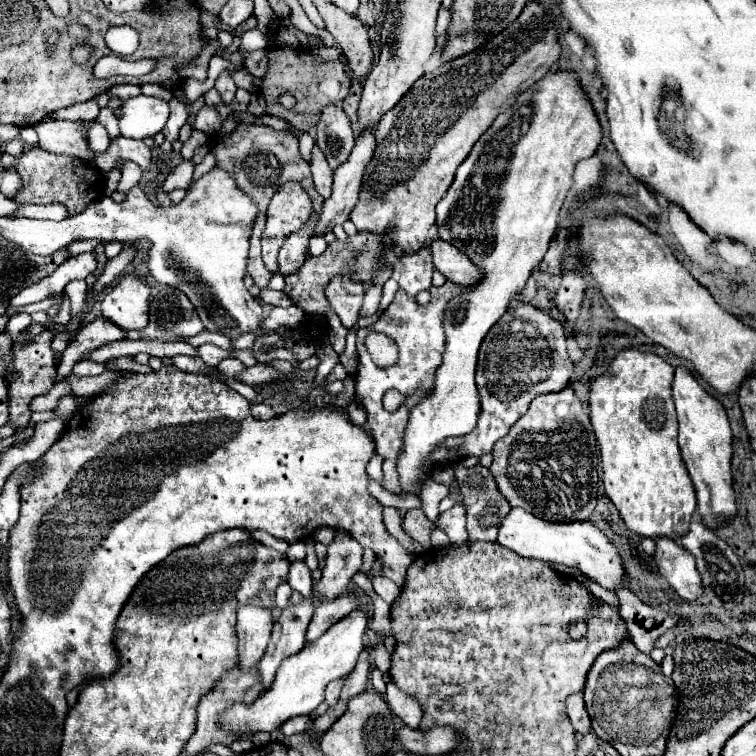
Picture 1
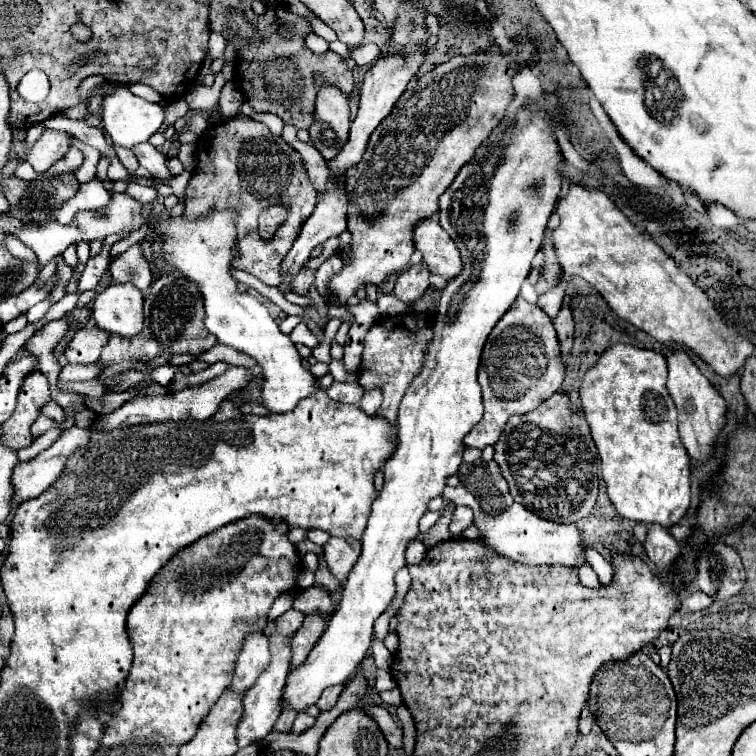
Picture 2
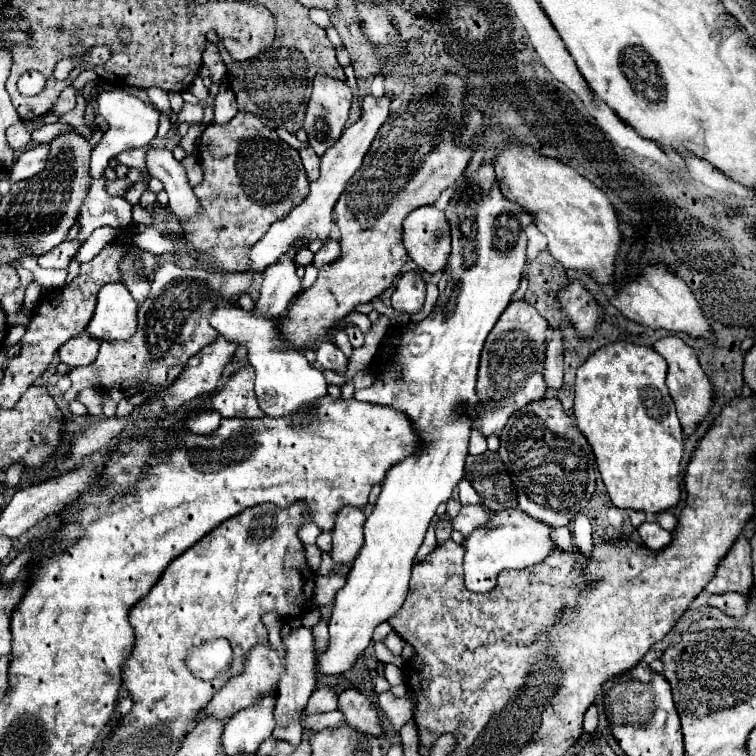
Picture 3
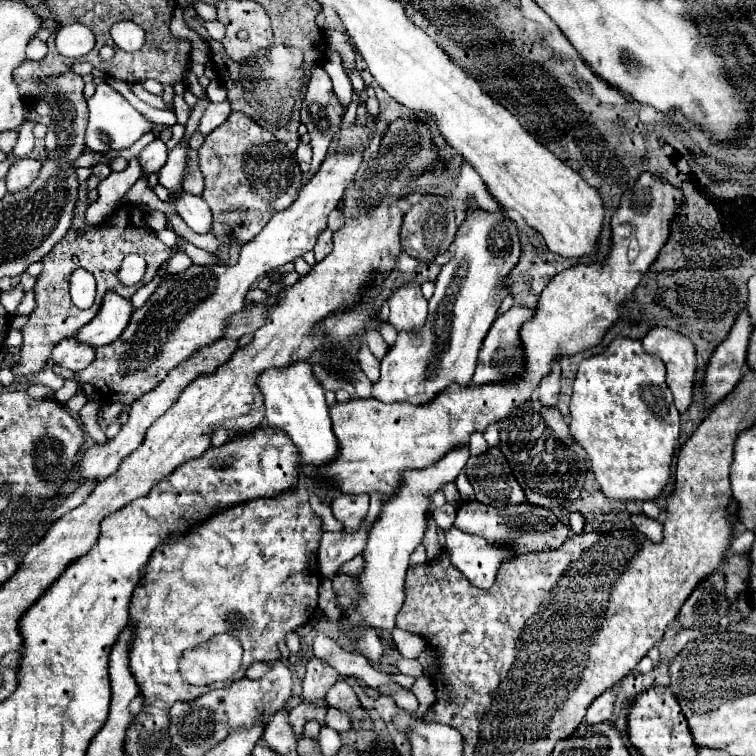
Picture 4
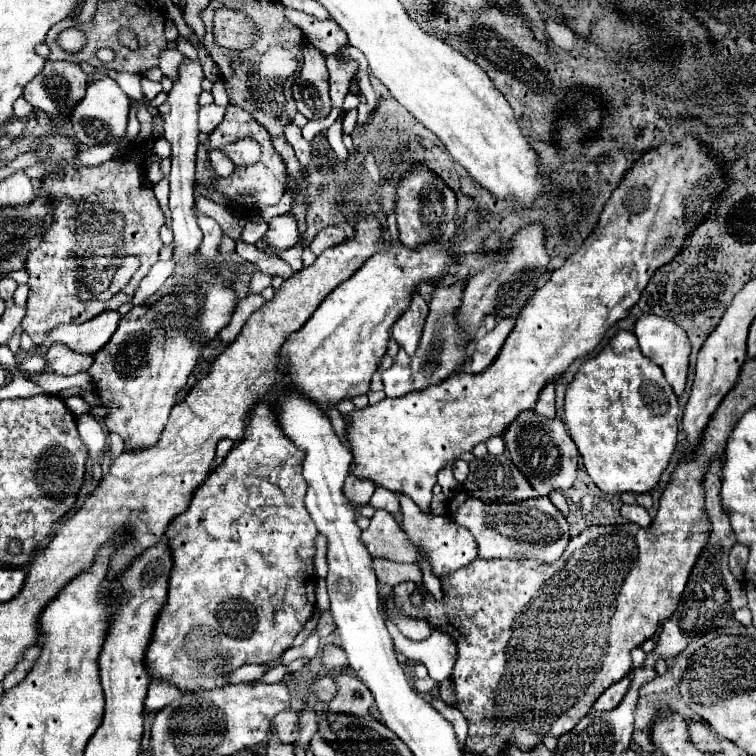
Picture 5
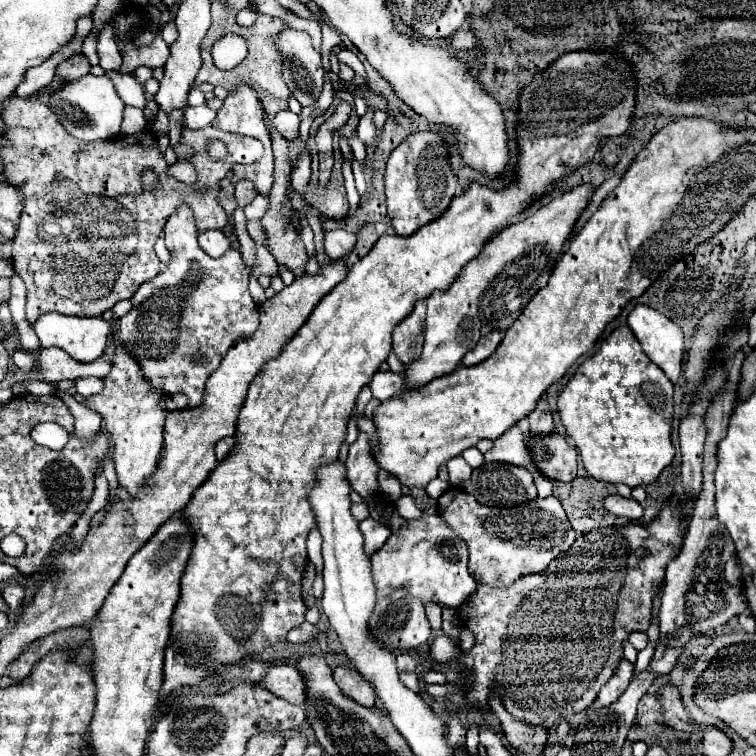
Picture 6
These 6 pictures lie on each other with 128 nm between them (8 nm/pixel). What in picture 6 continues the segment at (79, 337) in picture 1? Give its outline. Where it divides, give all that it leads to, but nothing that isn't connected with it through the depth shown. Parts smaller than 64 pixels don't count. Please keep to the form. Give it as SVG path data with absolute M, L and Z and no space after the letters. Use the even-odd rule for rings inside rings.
M112 334L106 346L106 352L102 358L94 360L92 364L80 364L78 360L72 360L64 350L60 348L42 348L38 354L38 370L36 376L38 380L44 382L60 382L60 380L76 380L78 376L106 376L110 366L112 366L112 352L114 352L114 342Z

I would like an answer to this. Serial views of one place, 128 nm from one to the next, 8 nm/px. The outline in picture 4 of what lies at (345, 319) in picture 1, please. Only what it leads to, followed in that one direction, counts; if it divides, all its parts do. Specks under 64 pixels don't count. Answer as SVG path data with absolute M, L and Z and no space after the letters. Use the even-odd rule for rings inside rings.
M324 230L314 246L314 254L316 254L316 262L322 260L324 256L328 256L332 252L332 230Z

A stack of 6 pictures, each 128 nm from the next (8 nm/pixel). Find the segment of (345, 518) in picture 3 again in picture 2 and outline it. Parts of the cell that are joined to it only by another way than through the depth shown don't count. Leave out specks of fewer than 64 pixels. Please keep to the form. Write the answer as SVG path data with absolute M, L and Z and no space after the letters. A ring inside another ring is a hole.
M338 538L328 540L328 544L324 546L324 558L330 574L338 582L344 582L348 578L348 572L352 570L352 564L356 564L360 550L362 544L358 540L338 540Z

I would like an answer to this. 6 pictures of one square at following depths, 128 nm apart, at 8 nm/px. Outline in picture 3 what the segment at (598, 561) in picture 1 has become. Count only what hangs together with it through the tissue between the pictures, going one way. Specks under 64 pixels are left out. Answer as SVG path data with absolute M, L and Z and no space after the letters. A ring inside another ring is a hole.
M462 480L458 484L459 489L459 500L462 504L481 504L482 500L479 494L466 482L466 480ZM520 508L494 512L484 528L476 528L463 542L466 551L463 561L466 586L474 592L490 592L496 586L496 576L500 570L520 570L542 562L558 548L552 542L550 532L552 528L548 524L528 516Z

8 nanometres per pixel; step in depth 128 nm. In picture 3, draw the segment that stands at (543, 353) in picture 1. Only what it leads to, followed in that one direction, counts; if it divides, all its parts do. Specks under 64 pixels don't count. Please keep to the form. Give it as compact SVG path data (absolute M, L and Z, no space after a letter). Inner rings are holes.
M514 300L502 312L500 320L486 338L476 392L482 404L482 416L474 420L474 428L484 436L500 434L510 414L546 398L548 386L544 384L544 352L546 352L548 322L526 300Z

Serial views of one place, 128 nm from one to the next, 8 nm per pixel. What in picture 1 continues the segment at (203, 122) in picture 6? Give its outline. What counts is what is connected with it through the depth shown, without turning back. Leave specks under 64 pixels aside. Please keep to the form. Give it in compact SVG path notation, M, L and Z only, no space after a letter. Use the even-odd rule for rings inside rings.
M224 70L218 78L216 78L216 84L214 88L220 92L224 104L232 104L234 102L234 94L236 94L236 84L232 80L232 74L230 70Z

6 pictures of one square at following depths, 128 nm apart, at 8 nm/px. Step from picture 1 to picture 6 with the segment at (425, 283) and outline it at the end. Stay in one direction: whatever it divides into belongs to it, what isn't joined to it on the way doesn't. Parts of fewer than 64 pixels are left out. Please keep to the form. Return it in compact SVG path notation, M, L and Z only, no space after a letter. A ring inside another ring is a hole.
M416 302L414 310L394 328L392 350L404 364L420 358L424 344L424 322L426 322L426 302Z

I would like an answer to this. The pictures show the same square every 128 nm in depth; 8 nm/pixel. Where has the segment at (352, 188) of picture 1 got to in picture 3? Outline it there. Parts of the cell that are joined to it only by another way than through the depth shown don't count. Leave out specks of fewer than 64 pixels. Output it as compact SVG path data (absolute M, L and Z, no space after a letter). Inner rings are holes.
M288 252L288 256L282 256L272 268L264 270L264 284L254 306L256 312L276 318L288 310L288 304L302 288L302 280L296 276L296 254L298 252Z

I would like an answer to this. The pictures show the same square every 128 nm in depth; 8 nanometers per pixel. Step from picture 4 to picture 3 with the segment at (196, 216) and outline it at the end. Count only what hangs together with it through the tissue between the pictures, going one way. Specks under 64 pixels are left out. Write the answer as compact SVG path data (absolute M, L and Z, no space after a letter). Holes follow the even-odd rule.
M150 146L146 150L146 168L150 176L164 184L164 190L170 196L170 210L174 214L196 214L200 210L194 190L188 184L184 166L172 156L168 148Z

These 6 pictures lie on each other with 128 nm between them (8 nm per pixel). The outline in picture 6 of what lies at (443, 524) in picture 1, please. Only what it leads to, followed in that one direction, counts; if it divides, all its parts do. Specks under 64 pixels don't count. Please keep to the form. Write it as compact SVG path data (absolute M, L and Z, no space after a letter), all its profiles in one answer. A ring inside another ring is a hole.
M450 488L438 498L438 512L452 526L452 530L468 544L470 572L476 574L480 584L510 586L518 576L546 570L546 566L574 542L574 530L558 498L534 498L514 508L492 508L478 504L478 500Z

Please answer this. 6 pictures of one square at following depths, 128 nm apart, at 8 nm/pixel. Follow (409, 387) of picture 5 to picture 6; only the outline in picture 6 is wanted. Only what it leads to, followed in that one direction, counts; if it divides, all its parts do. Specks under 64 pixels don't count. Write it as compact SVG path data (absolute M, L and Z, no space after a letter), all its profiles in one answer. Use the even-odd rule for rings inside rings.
M390 370L388 372L376 372L372 382L370 382L372 396L378 400L388 400L388 398L400 394L402 386L404 386L404 376L390 372Z

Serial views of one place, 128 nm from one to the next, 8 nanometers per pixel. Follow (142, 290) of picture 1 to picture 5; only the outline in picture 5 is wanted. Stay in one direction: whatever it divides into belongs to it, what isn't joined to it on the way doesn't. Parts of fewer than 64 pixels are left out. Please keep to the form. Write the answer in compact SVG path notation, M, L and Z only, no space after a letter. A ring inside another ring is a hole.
M108 310L84 324L58 326L48 334L46 346L50 346L52 342L64 342L68 348L80 354L96 354L116 332L120 318L122 316L116 310Z

